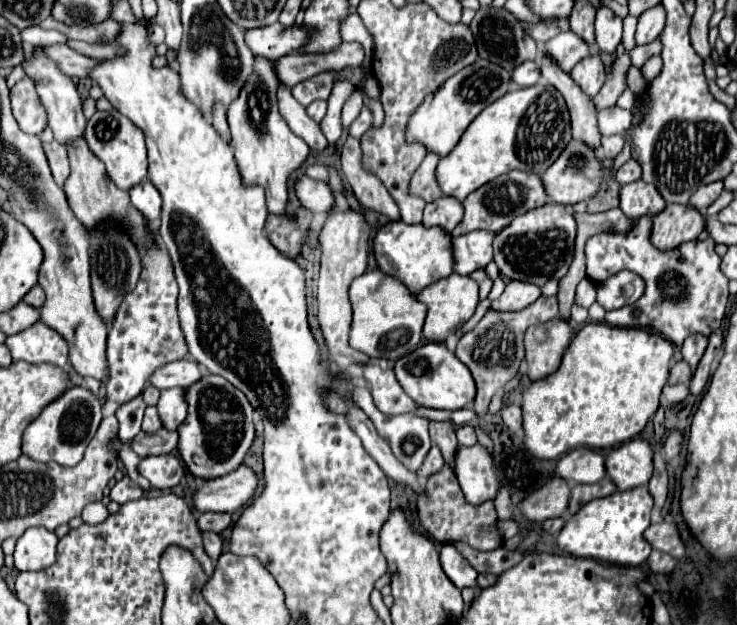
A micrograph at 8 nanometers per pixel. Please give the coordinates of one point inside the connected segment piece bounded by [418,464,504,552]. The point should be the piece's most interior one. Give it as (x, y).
(444, 512)

